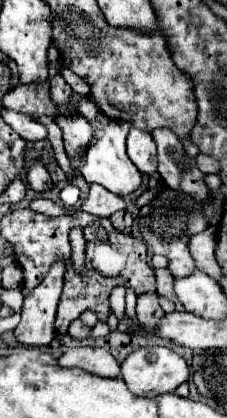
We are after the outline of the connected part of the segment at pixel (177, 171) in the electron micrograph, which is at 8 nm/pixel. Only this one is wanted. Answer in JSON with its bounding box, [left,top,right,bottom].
[152,129,210,203]

